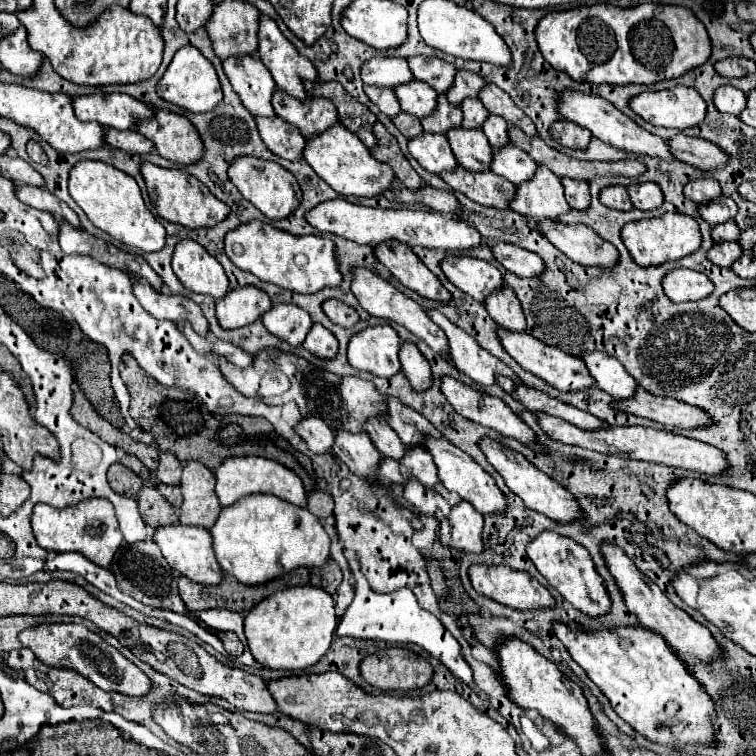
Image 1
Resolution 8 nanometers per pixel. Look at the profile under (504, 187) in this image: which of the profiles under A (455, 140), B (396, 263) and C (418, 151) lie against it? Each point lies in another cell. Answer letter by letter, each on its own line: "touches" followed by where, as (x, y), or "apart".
A: touches (473, 171)
B: apart
C: touches (450, 171)

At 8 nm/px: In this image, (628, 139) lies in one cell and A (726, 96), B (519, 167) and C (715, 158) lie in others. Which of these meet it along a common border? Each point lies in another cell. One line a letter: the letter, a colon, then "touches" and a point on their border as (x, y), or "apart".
A: apart
B: apart
C: touches (670, 151)

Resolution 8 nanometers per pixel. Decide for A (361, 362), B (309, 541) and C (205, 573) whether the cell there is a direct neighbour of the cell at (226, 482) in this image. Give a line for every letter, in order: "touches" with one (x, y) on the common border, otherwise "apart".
A: apart
B: touches (266, 494)
C: apart

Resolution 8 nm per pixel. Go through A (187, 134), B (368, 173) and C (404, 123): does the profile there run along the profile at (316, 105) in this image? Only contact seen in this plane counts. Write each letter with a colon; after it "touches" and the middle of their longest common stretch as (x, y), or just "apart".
A: apart
B: touches (324, 131)
C: apart

